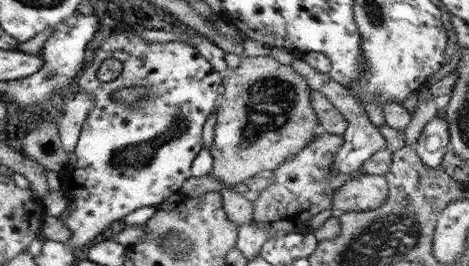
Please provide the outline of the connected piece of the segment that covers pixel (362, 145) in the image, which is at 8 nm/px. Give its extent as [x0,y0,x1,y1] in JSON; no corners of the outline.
[290,55,387,175]

